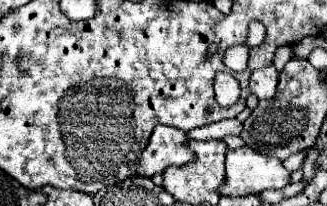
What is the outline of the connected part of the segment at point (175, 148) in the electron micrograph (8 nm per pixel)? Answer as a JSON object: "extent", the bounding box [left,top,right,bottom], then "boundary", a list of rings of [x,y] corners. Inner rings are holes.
{"extent":[138,126,196,178],"boundary":[[[156,126],[146,150],[142,152],[138,174],[150,178],[158,172],[164,172],[172,164],[184,166],[192,160],[196,160],[196,154],[188,148],[188,136],[184,130]]]}

